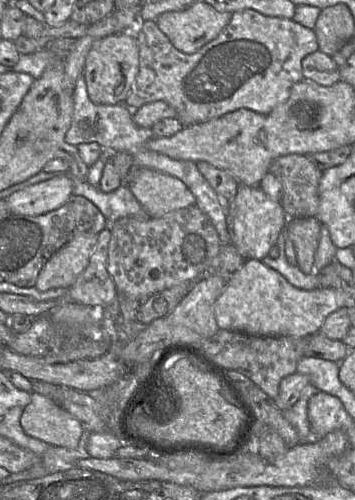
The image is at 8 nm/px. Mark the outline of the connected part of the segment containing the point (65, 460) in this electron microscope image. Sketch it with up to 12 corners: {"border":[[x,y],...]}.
{"border":[[83,426],[76,448],[50,445],[43,458],[50,473],[76,467],[90,457],[91,432]]}

